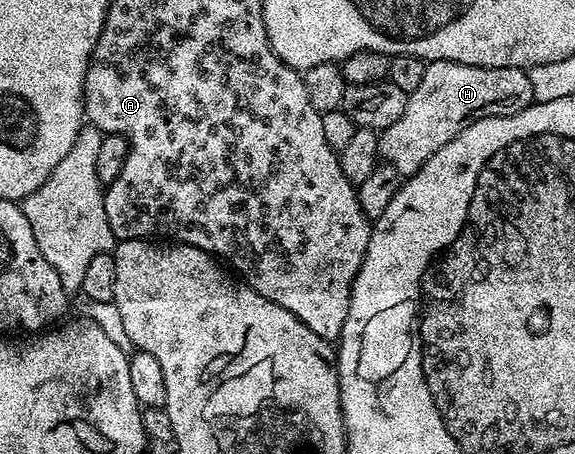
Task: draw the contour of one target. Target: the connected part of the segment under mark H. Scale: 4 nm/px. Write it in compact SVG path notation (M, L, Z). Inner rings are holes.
M435 59L427 62L420 89L406 96L403 115L379 134L378 154L398 170L399 176L417 175L469 123L497 115L515 115L533 102L532 81L523 68L473 67Z

